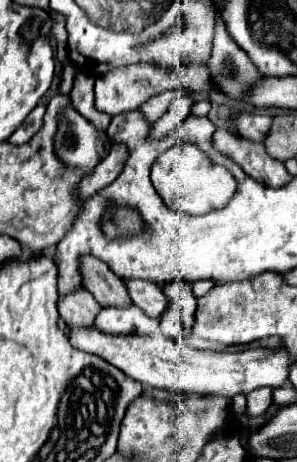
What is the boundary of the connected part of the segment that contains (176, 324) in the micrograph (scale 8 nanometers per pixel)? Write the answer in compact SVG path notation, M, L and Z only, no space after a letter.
M172 282L170 286L160 286L160 288L170 302L170 308L166 308L162 318L160 318L160 330L162 330L164 336L172 336L174 340L184 340L186 336L190 336L192 324L194 324L196 298L192 294L192 286L190 286L190 282Z

